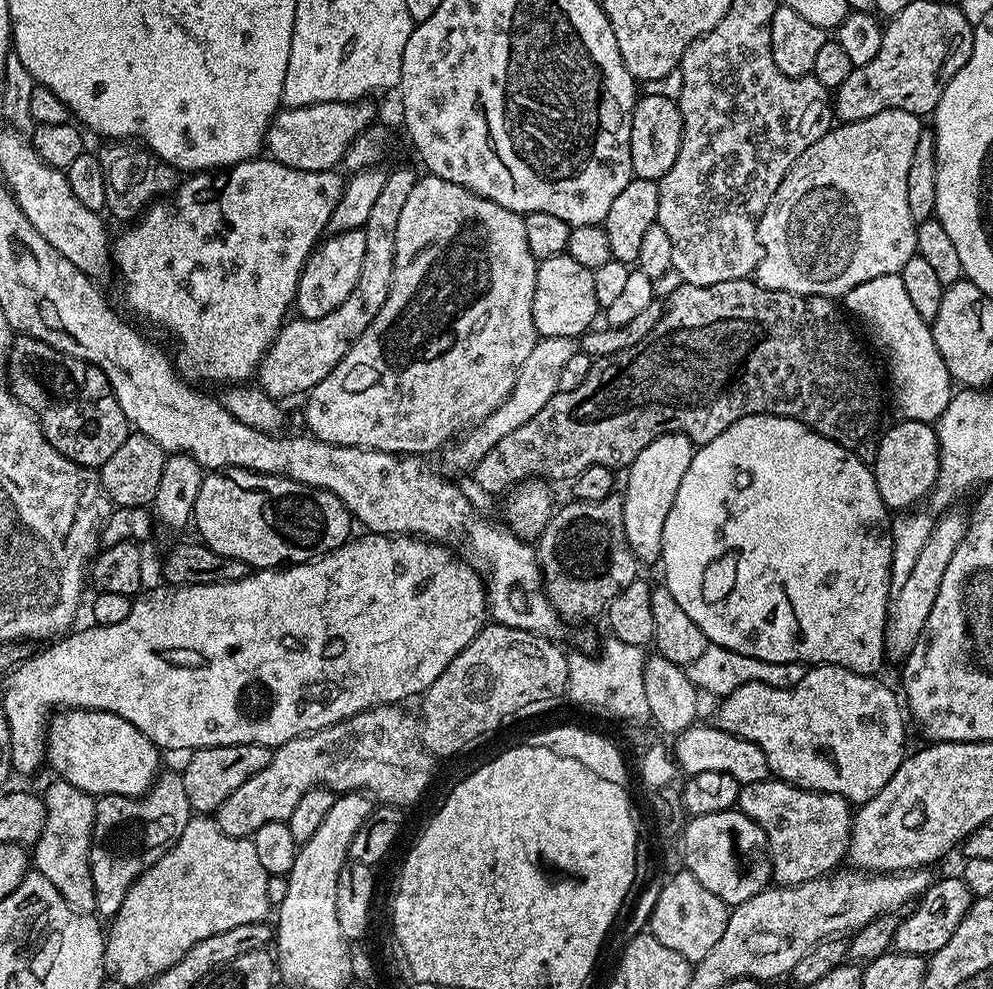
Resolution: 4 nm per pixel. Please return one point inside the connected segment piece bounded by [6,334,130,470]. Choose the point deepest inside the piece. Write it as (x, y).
(74, 402)

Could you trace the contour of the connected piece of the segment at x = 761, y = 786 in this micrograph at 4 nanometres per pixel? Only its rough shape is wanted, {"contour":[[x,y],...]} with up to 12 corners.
{"contour":[[769,778],[739,811],[768,839],[777,885],[841,867],[847,800]]}

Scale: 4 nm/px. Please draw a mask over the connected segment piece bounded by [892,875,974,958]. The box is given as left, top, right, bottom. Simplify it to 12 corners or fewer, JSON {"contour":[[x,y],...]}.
{"contour":[[959,875],[932,885],[901,919],[898,952],[931,958],[972,909]]}

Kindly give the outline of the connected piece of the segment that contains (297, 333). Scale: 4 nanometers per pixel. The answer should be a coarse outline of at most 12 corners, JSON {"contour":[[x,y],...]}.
{"contour":[[388,172],[362,229],[354,290],[289,319],[260,360],[273,401],[311,392],[374,322],[418,172]]}

